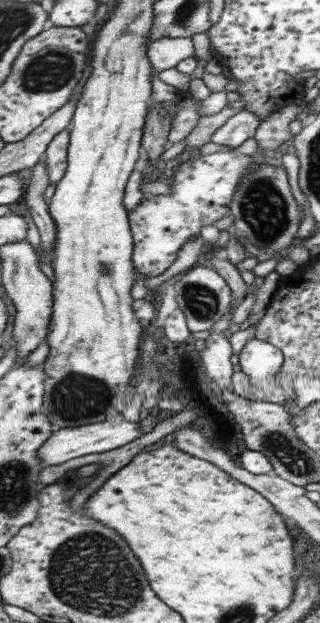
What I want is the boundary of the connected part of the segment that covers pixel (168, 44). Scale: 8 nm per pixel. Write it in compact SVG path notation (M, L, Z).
M158 38L147 46L147 57L151 68L154 70L166 70L172 68L188 58L194 52L191 38Z

